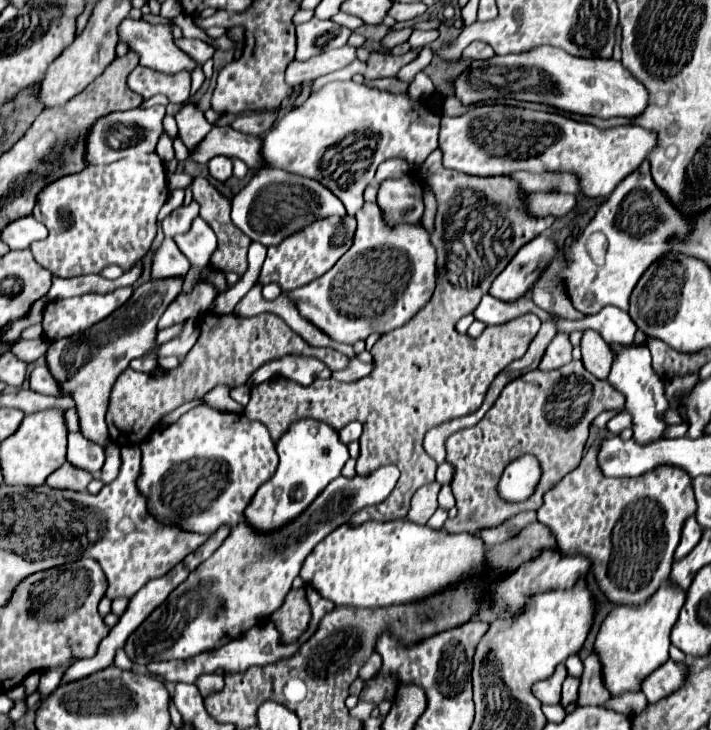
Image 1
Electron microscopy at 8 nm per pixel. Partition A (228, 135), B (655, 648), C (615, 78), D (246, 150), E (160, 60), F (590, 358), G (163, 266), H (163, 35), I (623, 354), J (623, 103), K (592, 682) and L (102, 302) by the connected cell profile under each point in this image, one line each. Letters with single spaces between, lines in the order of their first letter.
A D
B
C J
E H
F
G
I
K
L

